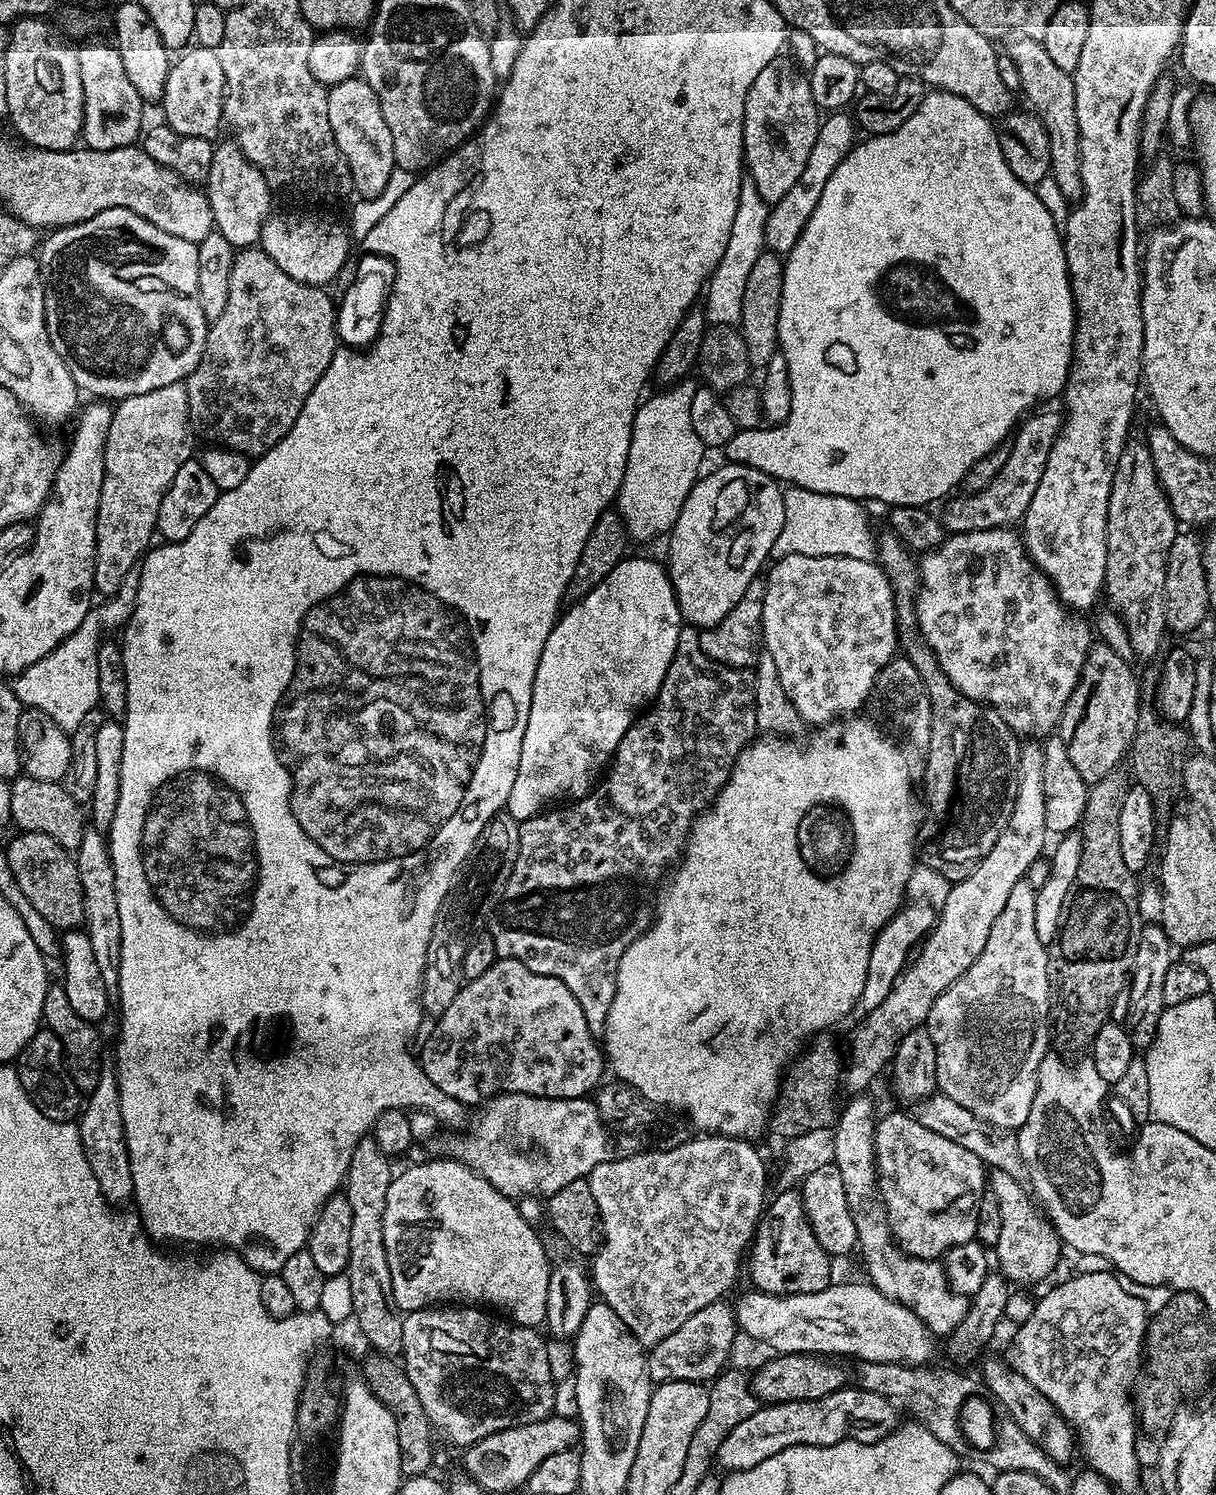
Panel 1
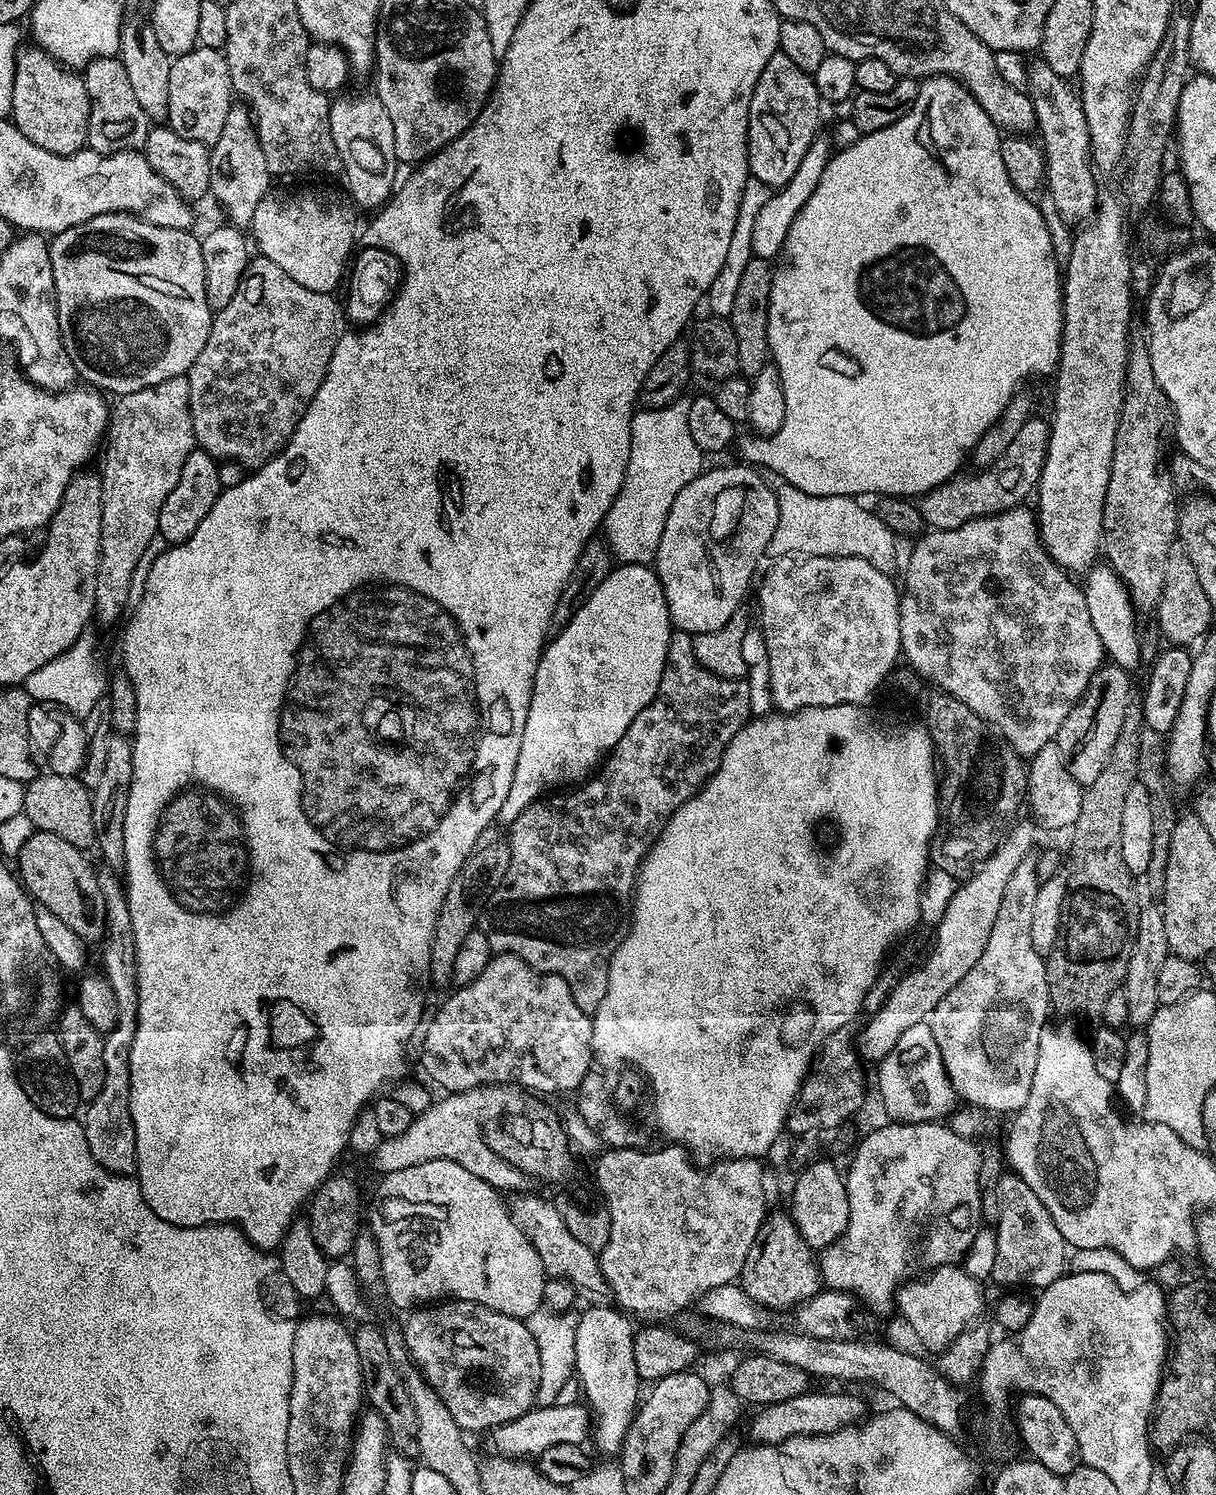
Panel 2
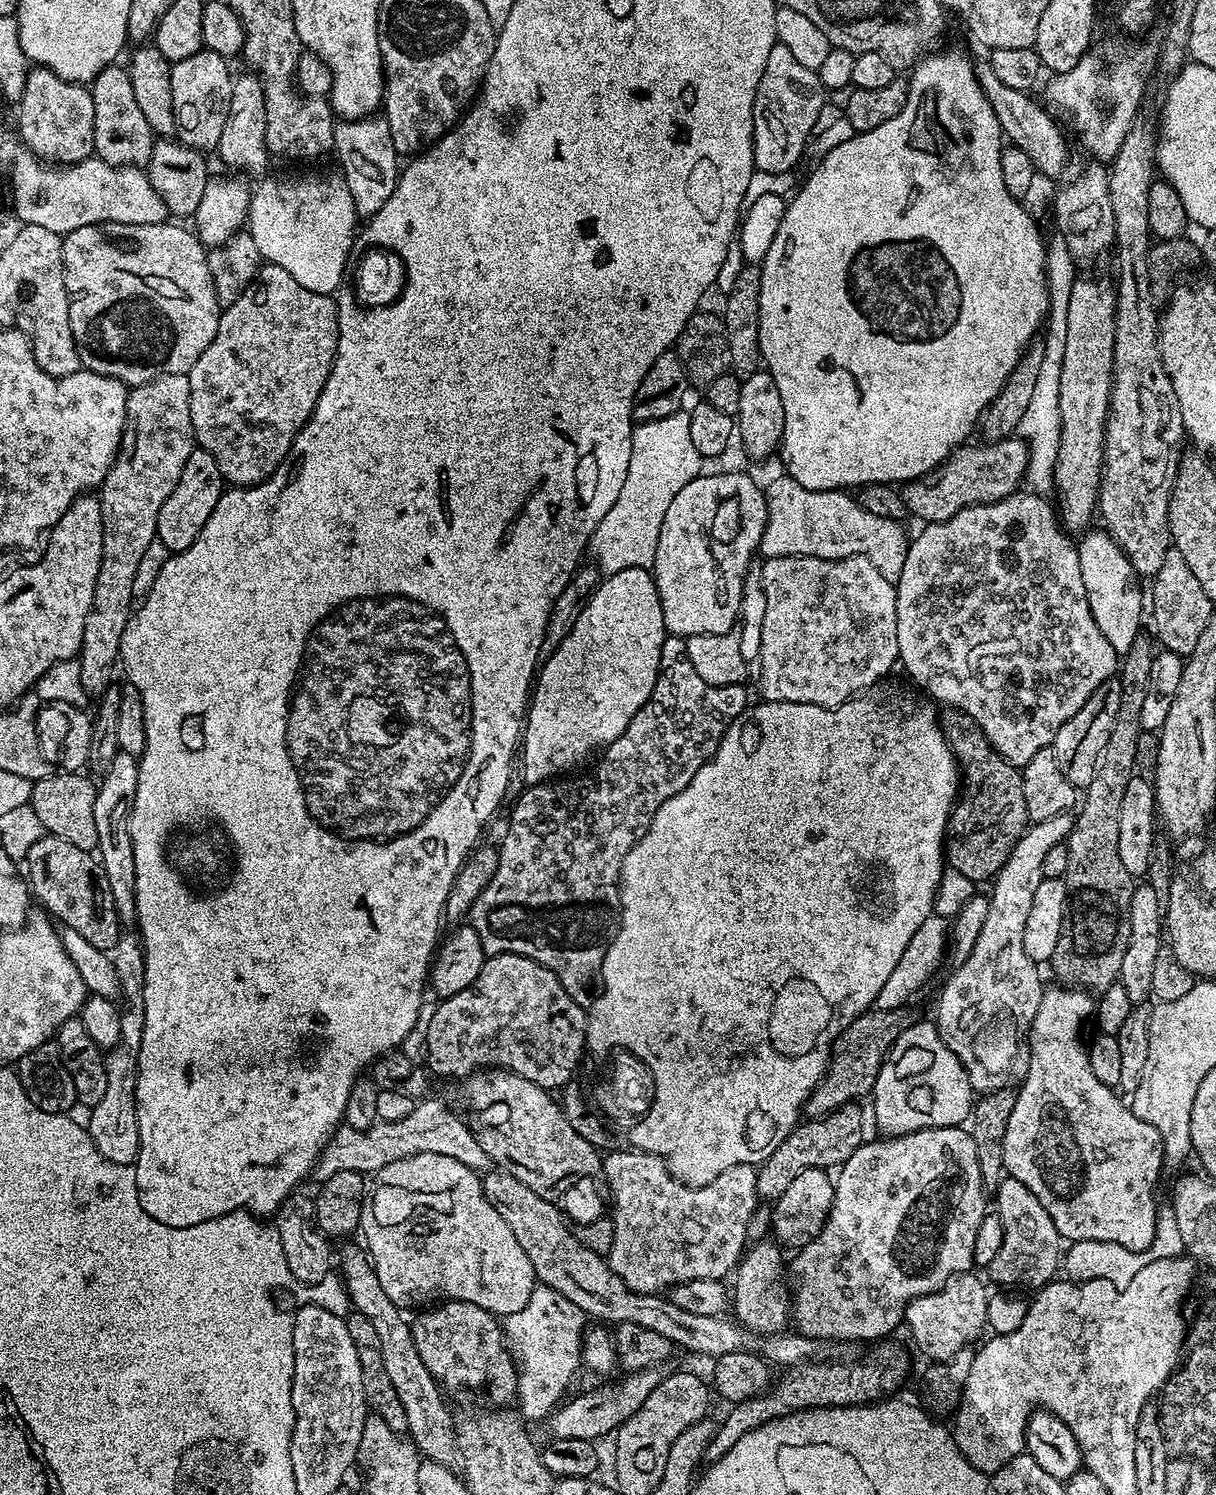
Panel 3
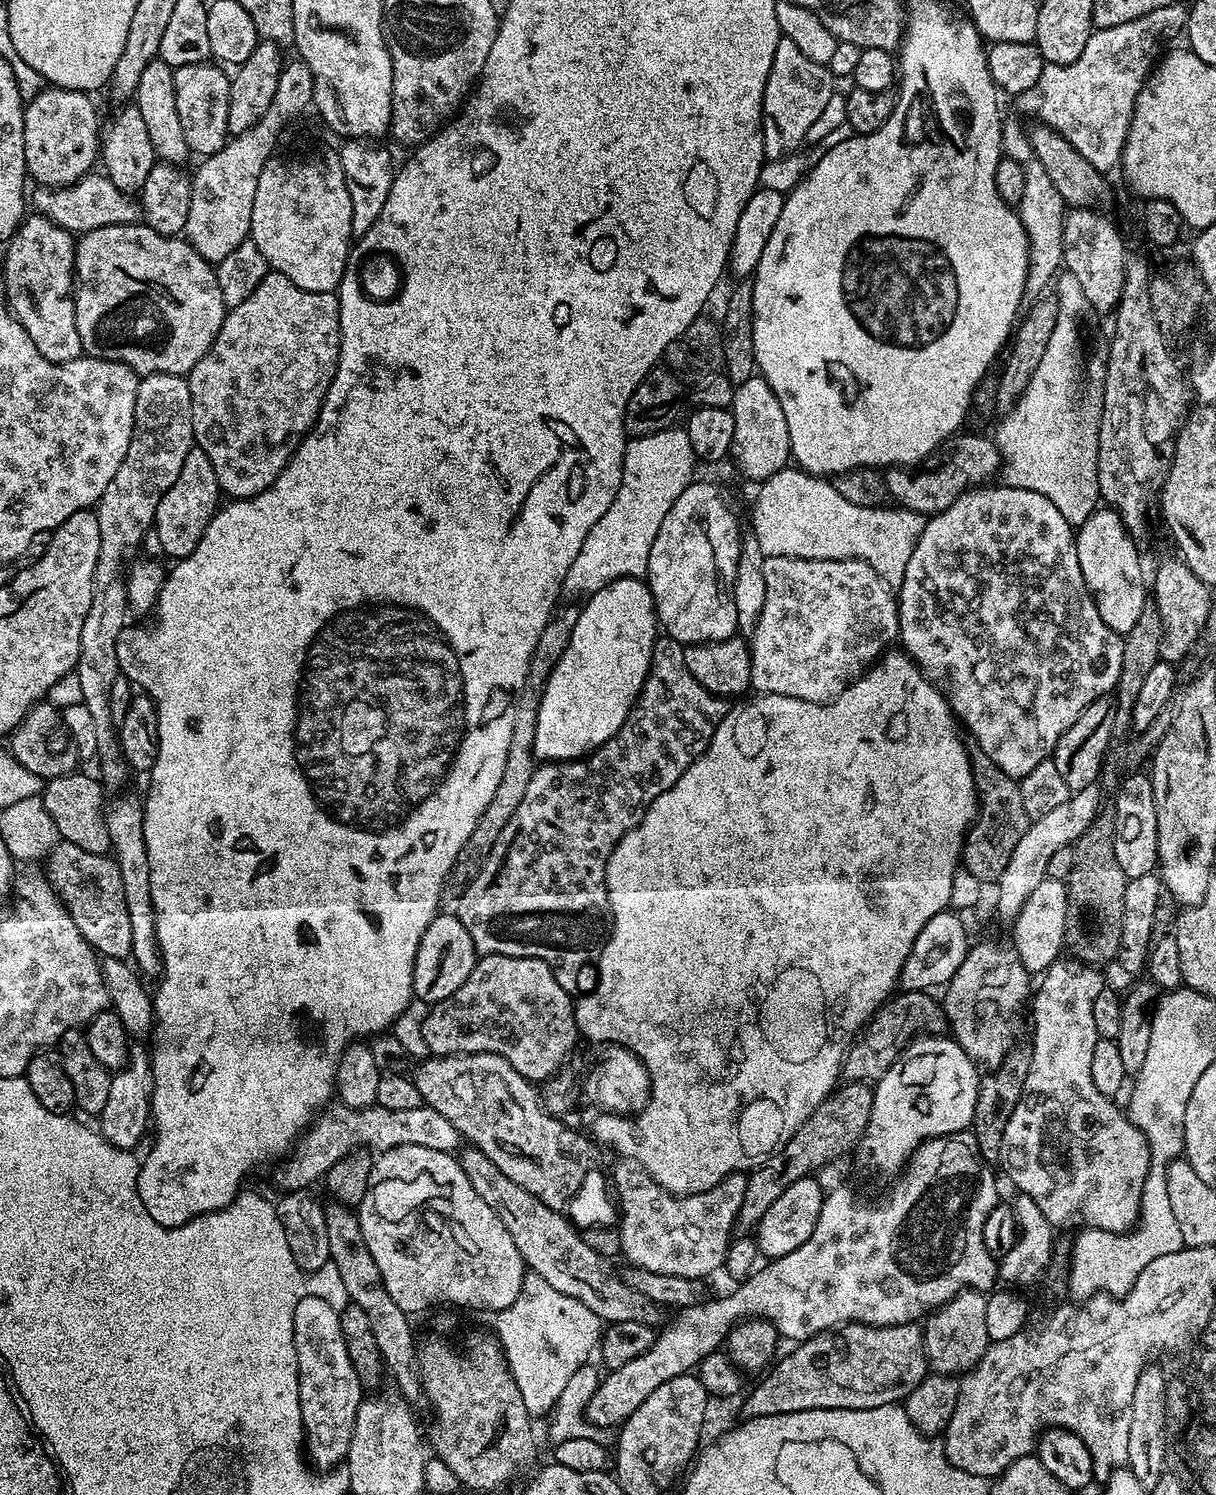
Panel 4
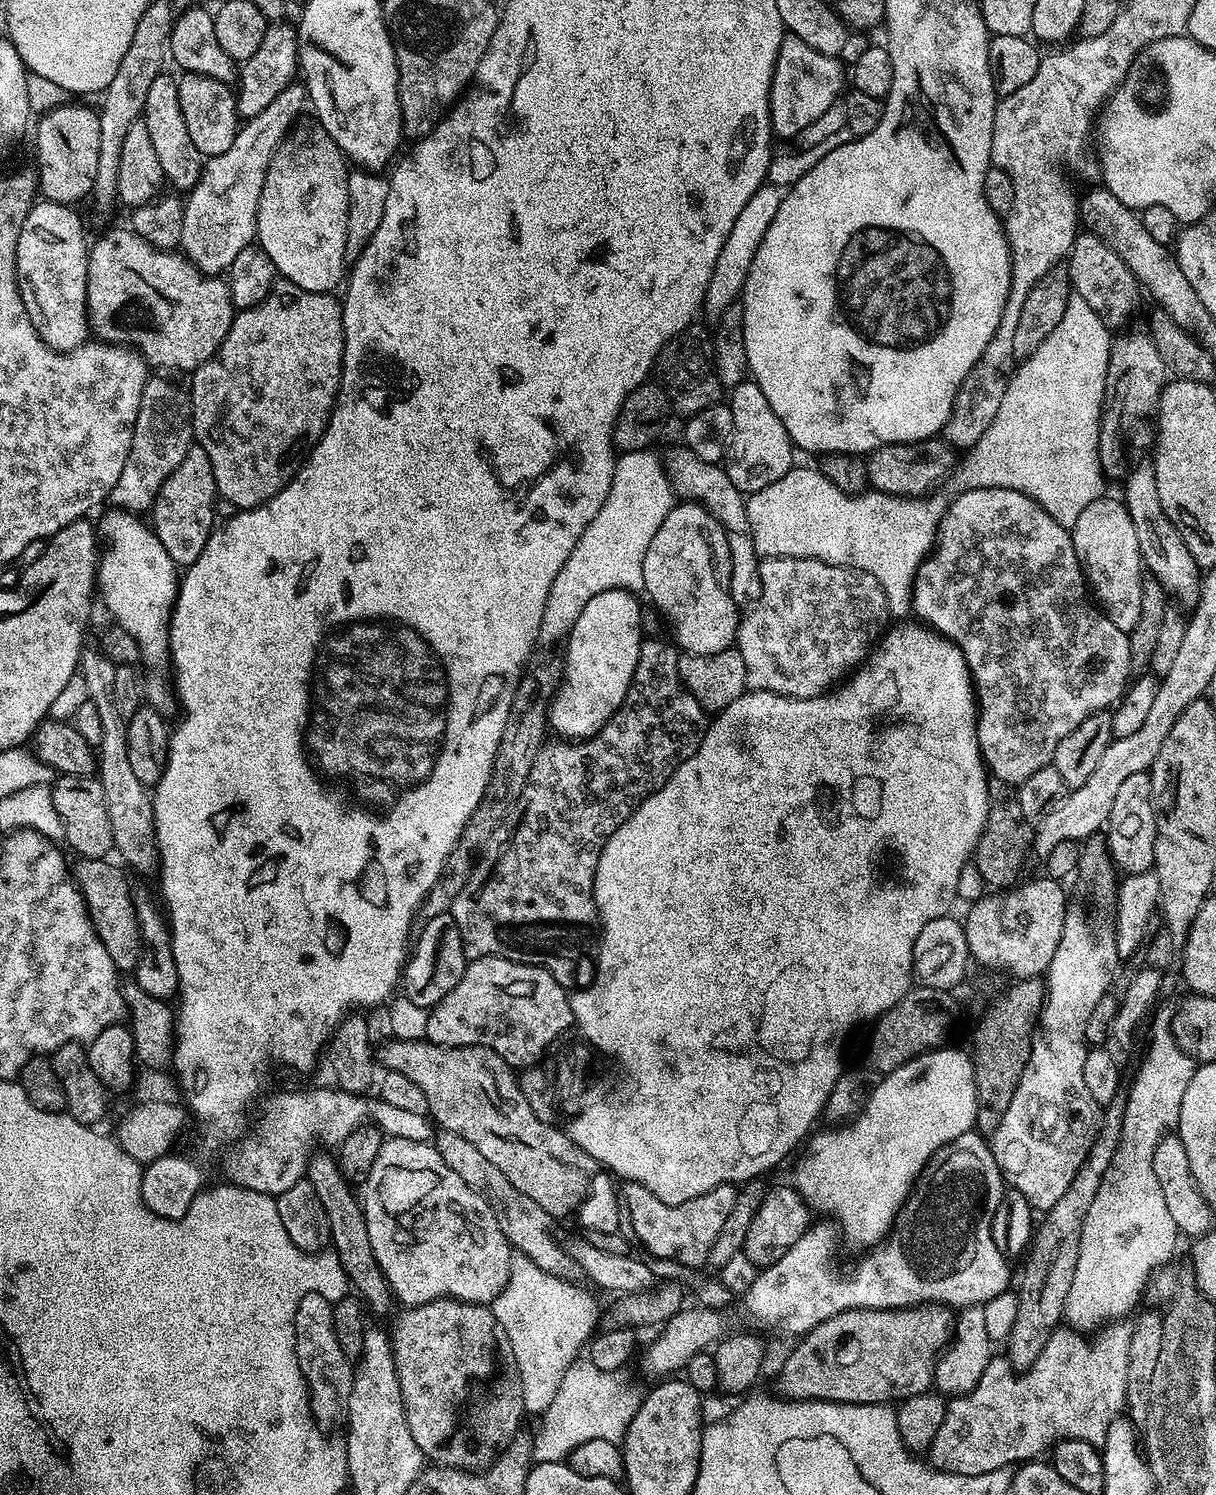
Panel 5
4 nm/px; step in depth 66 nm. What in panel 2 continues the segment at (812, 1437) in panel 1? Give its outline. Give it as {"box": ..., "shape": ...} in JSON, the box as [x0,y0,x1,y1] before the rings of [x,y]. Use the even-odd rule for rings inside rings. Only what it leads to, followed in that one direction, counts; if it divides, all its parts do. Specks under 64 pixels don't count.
{"box":[748,1390,865,1445],"shape":[[[809,1390],[798,1398],[786,1398],[786,1402],[765,1404],[752,1420],[748,1436],[753,1445],[781,1444],[795,1436],[825,1436],[843,1428],[859,1425],[865,1419],[864,1400],[852,1392],[816,1392]]]}

